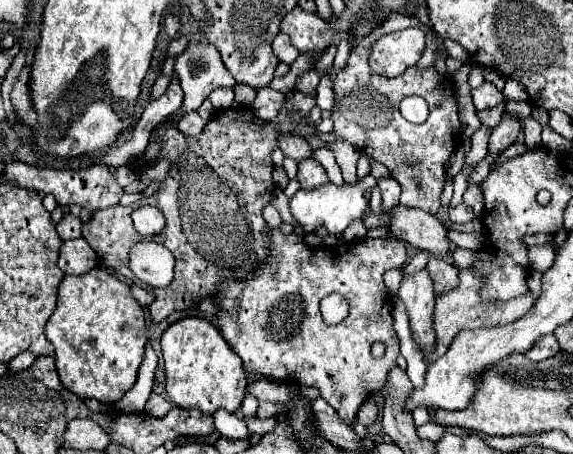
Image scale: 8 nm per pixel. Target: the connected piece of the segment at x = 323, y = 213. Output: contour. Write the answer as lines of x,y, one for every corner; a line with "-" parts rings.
367,175
363,179
357,179
353,185
343,183
341,187
337,187
333,183
325,183
317,189
299,189
291,199
291,213
299,221
299,227
303,233
309,233
309,231
313,233
319,227
325,227
331,235
339,235
349,227
351,221
361,219
365,215
365,211
369,209
369,201
365,193
371,191
375,185
377,185
377,179

